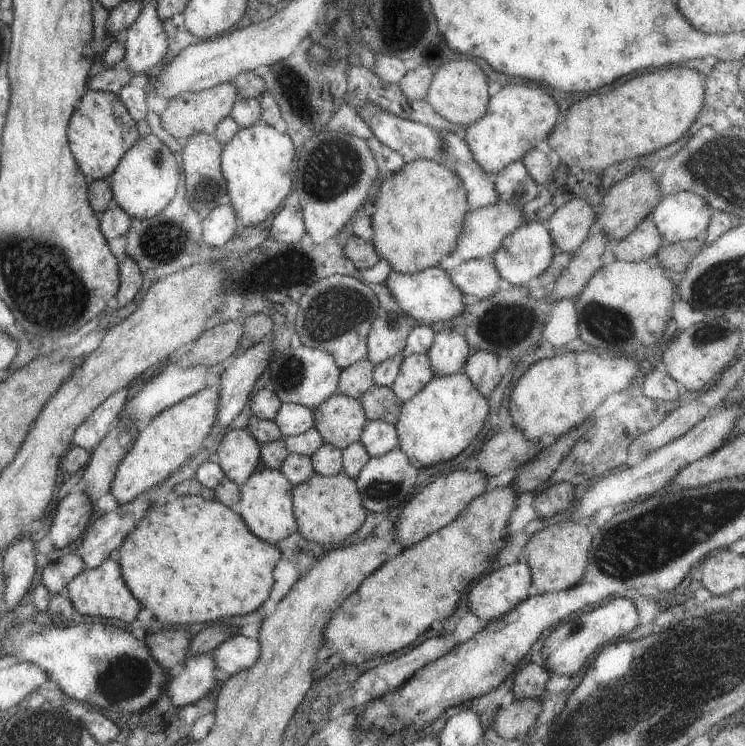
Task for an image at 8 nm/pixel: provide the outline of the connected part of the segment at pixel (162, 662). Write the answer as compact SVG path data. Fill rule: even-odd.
M167 630L161 632L146 631L143 642L163 671L169 670L177 664L183 664L187 658L187 648L191 642L191 635L186 630Z

